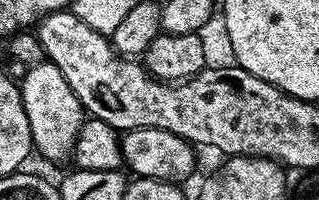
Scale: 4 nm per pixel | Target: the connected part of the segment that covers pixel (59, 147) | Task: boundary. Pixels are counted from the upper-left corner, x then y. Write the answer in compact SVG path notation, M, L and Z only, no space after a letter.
M46 61L32 63L24 71L27 72L24 73L23 79L21 78L21 94L25 113L29 117L29 129L34 150L38 154L40 151L47 159L63 159L66 155L68 158L74 152L79 130L83 127L85 112L81 101L77 101L73 89L69 89L69 81L65 81L65 77L61 77L61 69L57 69L57 65Z

